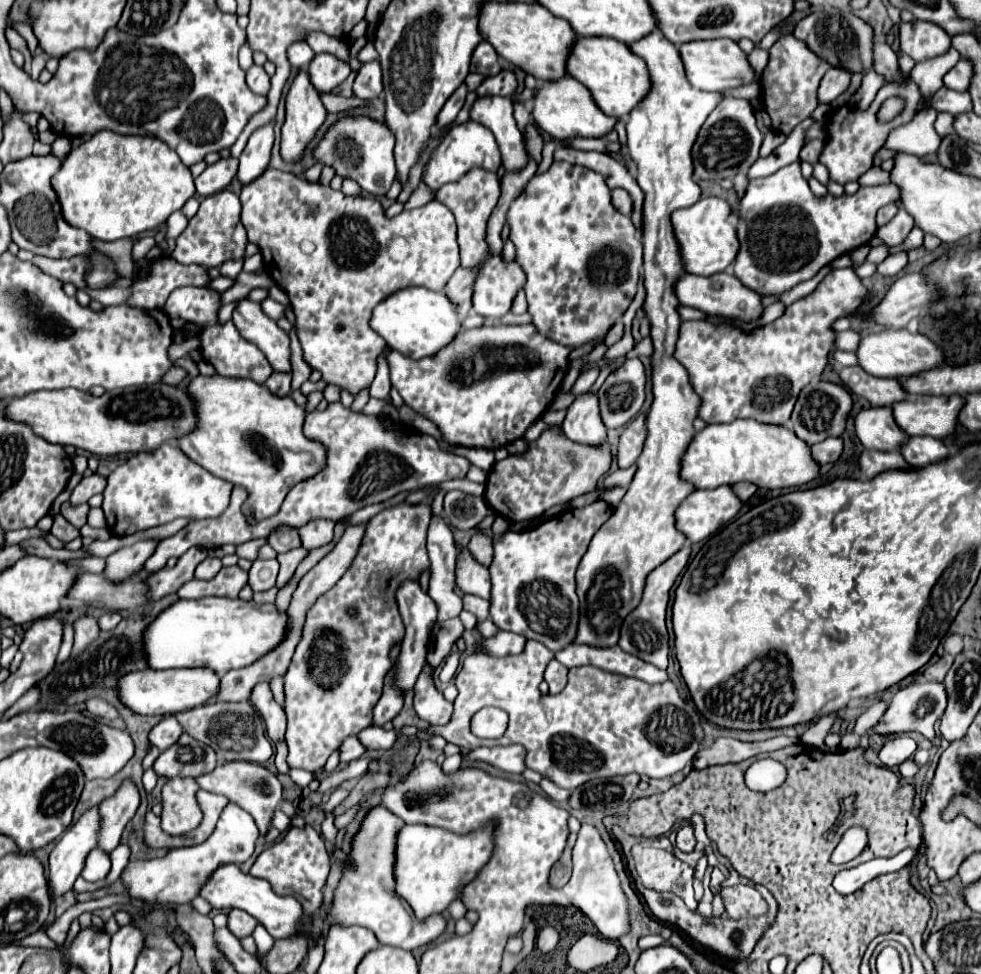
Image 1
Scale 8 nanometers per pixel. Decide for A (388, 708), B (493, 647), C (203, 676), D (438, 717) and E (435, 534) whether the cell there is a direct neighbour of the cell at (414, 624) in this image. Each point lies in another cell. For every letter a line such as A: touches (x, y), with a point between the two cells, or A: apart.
A: touches (393, 684)
B: apart
C: apart
D: touches (418, 676)
E: touches (436, 605)

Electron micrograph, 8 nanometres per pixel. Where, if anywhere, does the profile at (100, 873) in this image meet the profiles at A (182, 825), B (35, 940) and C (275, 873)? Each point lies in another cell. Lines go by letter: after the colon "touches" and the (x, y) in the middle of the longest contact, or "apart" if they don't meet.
A: apart
B: apart
C: apart

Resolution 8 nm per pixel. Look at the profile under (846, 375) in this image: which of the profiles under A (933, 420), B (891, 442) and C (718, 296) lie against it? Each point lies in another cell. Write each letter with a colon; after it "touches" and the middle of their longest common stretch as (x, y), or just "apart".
A: touches (897, 401)
B: touches (881, 405)
C: apart

